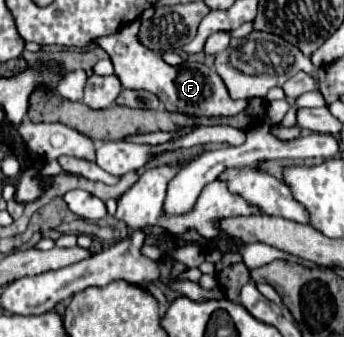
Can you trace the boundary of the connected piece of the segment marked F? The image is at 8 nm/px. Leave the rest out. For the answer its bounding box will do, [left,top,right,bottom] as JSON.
[94,20,246,116]

